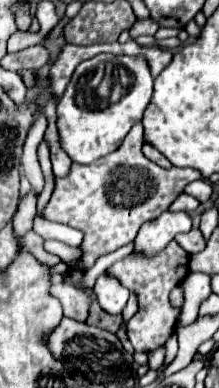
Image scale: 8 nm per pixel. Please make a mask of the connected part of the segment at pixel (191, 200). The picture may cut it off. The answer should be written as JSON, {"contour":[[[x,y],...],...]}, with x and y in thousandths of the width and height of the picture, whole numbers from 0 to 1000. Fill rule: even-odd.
{"contour":[[[831,497],[776,531],[772,544],[849,544],[890,541],[913,528],[909,518],[872,503]]]}

